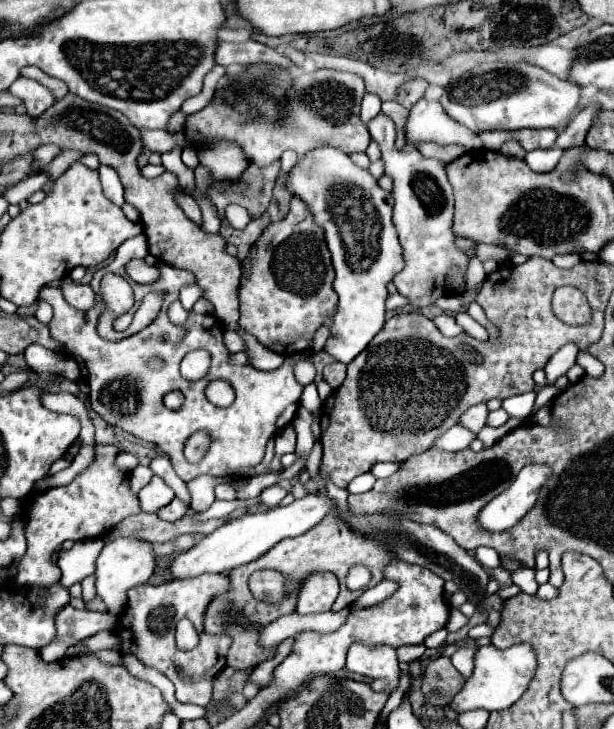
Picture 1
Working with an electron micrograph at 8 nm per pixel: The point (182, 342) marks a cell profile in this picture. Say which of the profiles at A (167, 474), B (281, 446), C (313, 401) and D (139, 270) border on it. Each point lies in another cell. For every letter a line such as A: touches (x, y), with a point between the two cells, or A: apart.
A: touches (174, 468)
B: touches (283, 427)
C: touches (300, 396)
D: touches (136, 280)

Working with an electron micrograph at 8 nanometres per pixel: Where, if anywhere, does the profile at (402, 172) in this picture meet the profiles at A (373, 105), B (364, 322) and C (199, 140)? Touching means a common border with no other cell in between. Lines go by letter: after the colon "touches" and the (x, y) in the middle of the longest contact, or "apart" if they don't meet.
A: touches (373, 117)
B: touches (397, 235)
C: touches (368, 131)

